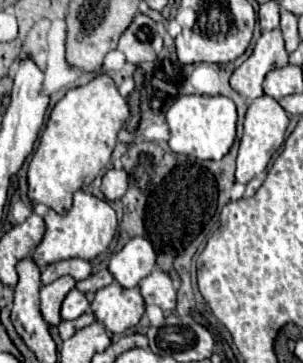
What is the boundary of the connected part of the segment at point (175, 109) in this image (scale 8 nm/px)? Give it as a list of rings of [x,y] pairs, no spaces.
[[[181,96],[167,110],[167,124],[171,128],[169,148],[175,154],[187,154],[199,160],[221,160],[235,140],[237,112],[233,100],[225,96]]]

